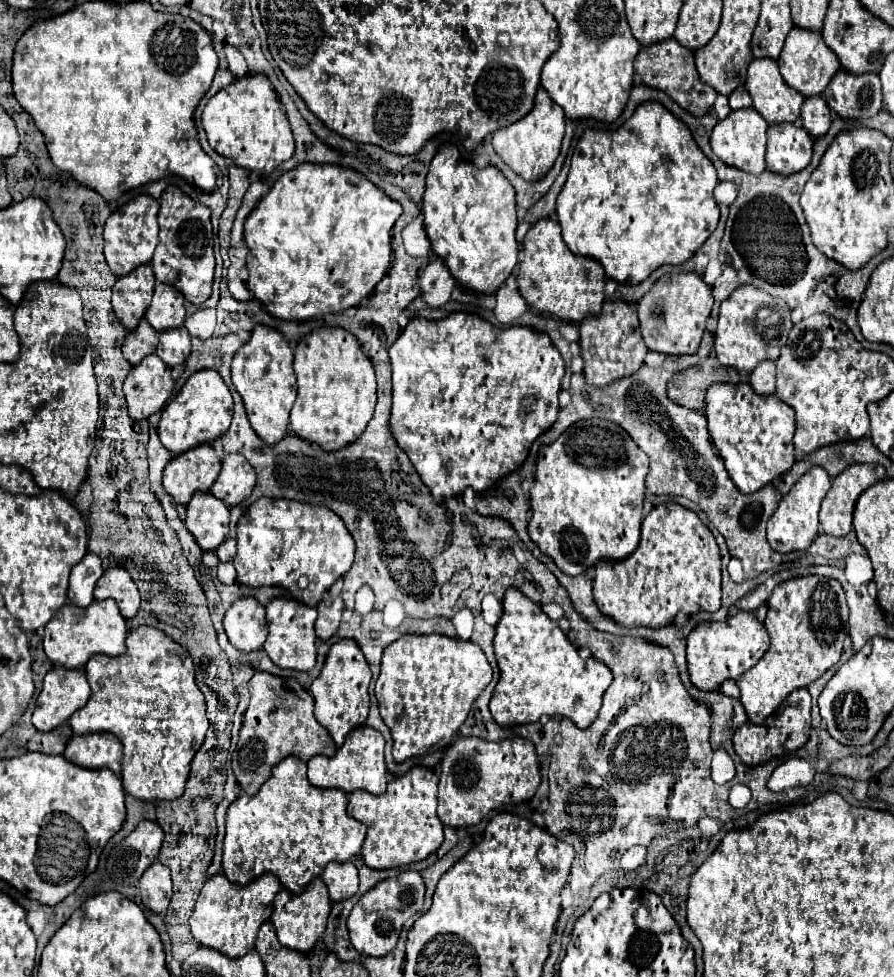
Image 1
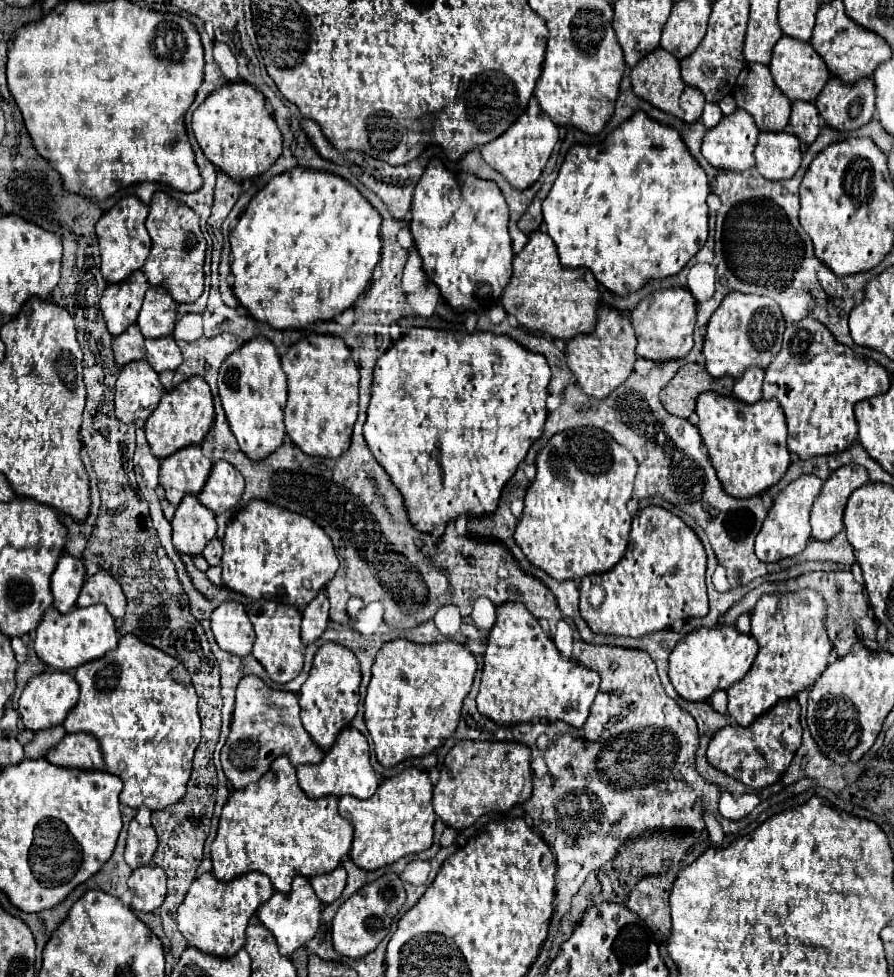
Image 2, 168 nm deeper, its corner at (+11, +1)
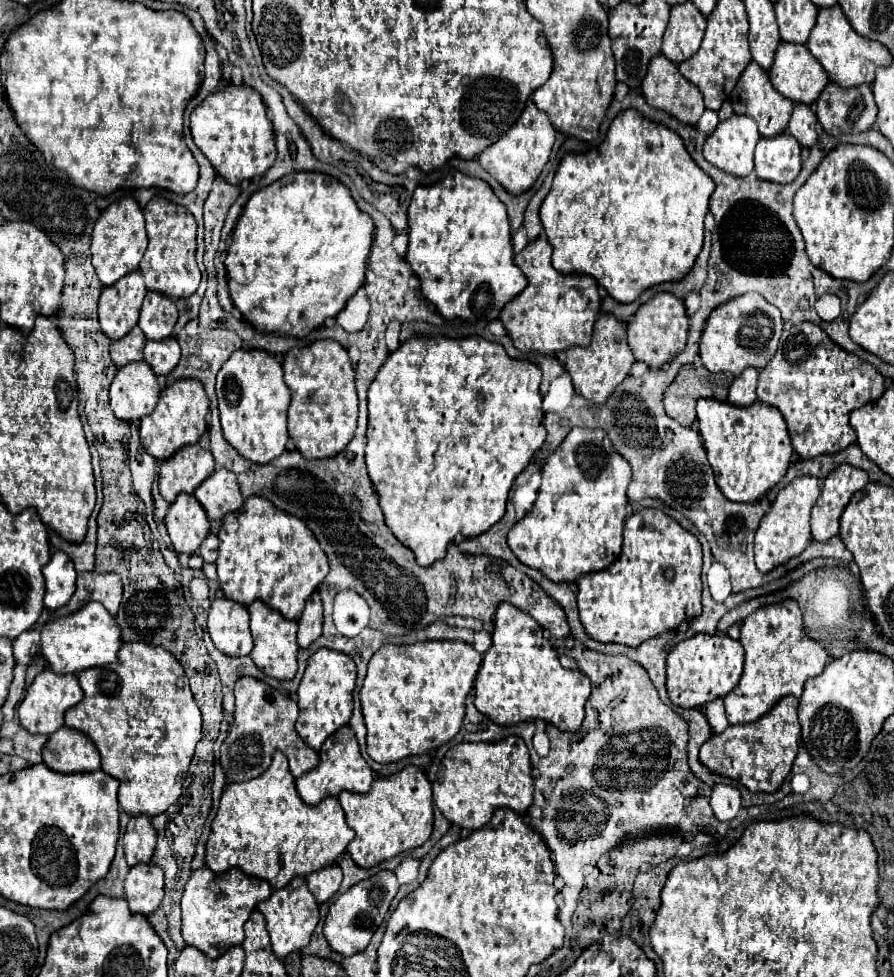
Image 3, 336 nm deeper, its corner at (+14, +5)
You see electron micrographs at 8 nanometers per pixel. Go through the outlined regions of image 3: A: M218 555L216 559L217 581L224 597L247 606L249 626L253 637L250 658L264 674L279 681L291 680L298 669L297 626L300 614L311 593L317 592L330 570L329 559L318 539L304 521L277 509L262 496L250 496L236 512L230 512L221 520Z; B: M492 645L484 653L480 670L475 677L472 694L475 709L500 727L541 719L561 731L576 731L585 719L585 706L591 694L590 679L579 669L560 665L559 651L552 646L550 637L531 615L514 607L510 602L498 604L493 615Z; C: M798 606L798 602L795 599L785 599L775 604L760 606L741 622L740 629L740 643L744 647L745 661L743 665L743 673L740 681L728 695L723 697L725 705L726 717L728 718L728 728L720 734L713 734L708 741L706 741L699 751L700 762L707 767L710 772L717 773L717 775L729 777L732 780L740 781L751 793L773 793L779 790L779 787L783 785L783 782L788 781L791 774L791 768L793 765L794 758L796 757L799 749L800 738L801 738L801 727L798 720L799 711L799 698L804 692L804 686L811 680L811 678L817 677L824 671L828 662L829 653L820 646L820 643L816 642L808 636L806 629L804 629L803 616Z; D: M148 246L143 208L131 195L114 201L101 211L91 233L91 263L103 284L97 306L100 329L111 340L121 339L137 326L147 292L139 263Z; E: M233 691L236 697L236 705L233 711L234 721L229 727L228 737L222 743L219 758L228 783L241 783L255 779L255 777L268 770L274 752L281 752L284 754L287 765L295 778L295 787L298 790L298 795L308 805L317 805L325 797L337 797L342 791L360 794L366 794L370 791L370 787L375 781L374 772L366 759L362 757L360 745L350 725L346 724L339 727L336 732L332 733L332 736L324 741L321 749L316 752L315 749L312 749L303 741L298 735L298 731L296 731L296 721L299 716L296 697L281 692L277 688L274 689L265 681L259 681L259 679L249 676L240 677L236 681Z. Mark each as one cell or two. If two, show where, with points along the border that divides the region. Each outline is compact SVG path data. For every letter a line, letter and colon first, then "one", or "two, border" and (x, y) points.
A: two, border (246, 605), (258, 599), (276, 608), (288, 618), (295, 618), (297, 620)
B: one
C: two, border (798, 698), (793, 695), (782, 696), (758, 718), (749, 722), (729, 724)
D: two, border (138, 270), (128, 272), (112, 284), (103, 286)
E: two, border (318, 752), (317, 763), (295, 778)

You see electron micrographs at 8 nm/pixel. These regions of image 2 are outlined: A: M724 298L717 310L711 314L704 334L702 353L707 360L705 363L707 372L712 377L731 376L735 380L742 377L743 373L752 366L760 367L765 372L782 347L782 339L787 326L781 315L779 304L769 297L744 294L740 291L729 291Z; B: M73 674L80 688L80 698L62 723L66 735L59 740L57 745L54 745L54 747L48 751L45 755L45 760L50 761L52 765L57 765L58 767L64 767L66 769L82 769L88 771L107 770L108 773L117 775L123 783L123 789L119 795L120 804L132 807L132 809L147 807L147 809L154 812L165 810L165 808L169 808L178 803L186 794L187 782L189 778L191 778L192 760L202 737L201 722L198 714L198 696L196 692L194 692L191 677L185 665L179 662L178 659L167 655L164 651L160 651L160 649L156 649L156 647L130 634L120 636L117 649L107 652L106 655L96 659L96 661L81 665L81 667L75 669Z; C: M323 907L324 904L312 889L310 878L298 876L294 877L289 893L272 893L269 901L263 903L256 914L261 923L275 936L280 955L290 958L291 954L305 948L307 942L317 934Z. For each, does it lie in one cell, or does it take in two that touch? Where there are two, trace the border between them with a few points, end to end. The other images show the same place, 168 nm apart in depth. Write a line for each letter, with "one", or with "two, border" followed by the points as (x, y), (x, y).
A: one
B: two, border (66, 734), (79, 731), (91, 734), (100, 746), (106, 769)
C: one

